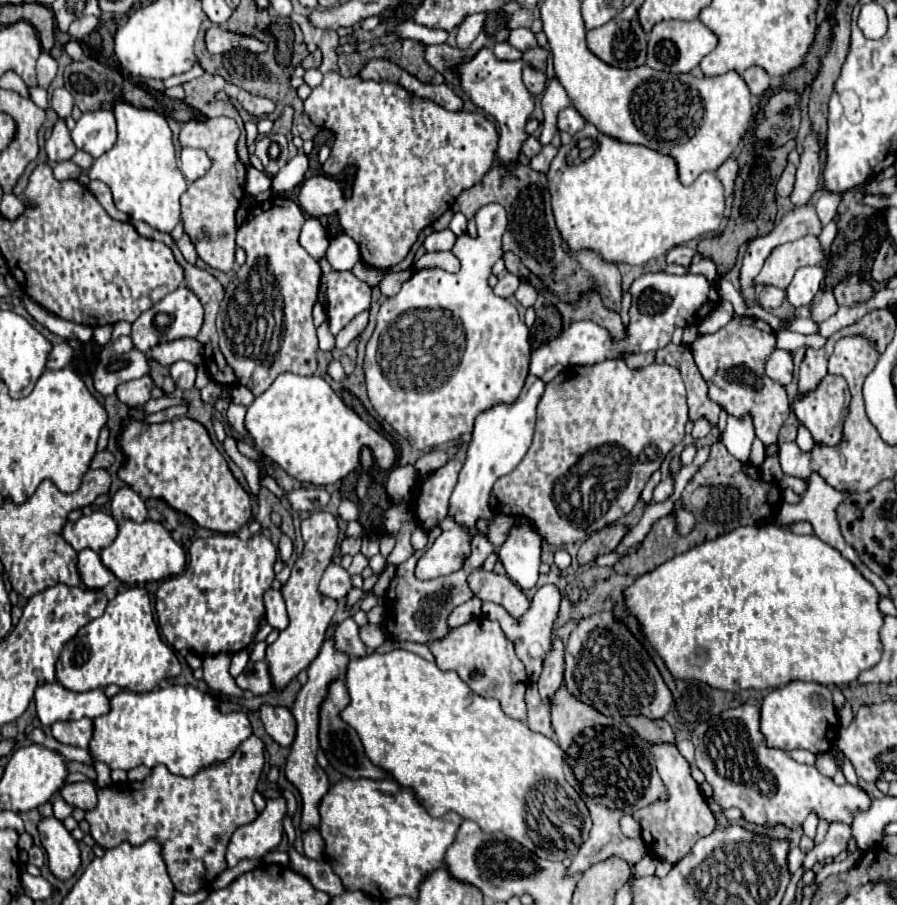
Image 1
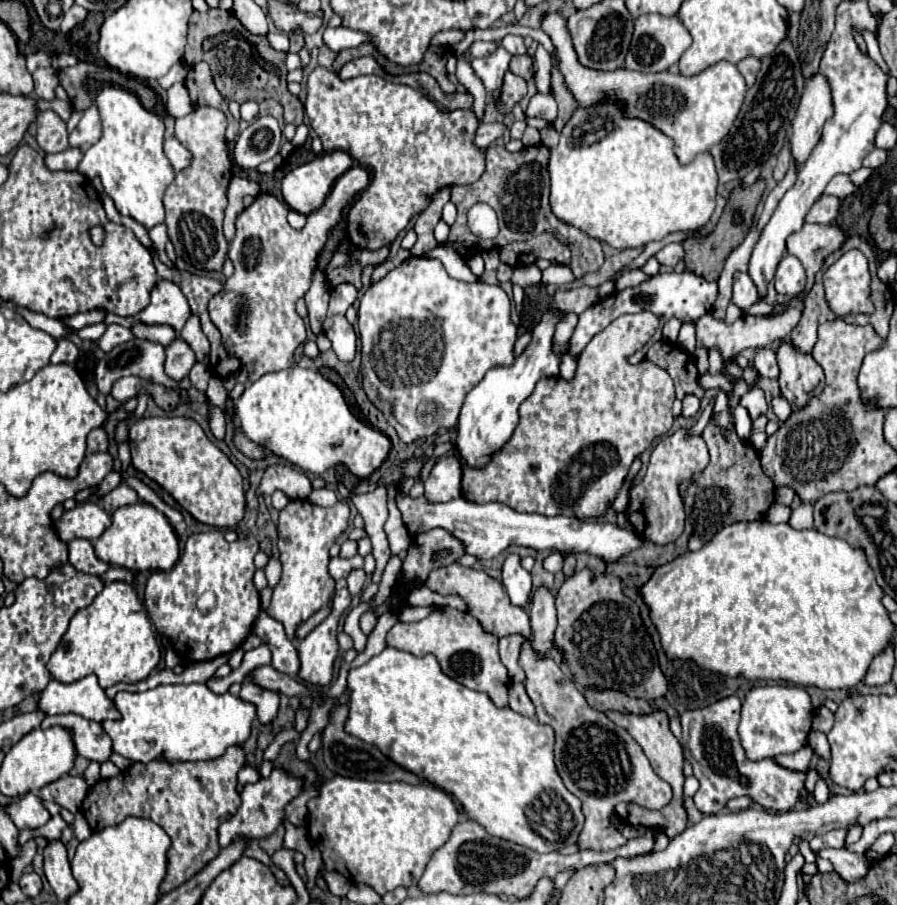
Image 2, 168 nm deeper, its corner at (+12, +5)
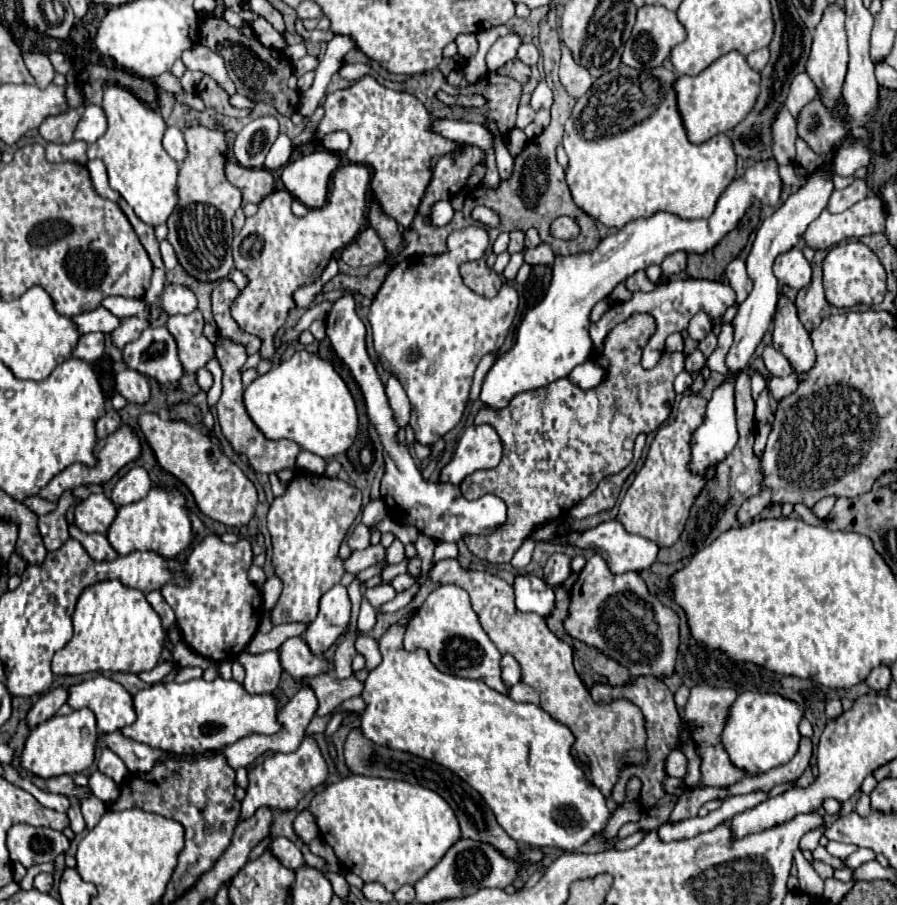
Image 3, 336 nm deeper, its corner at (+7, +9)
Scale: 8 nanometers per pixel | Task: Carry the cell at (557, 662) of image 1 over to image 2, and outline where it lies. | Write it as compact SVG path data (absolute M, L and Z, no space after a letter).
M537 589L533 599L533 609L529 613L531 617L531 637L529 643L535 649L539 657L549 657L553 649L553 635L557 627L557 615L555 615L555 599L547 589Z

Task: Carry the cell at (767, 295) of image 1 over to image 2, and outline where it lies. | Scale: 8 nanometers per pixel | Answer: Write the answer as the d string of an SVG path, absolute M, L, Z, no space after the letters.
M747 273L733 275L733 303L741 309L749 309L759 301L759 291Z

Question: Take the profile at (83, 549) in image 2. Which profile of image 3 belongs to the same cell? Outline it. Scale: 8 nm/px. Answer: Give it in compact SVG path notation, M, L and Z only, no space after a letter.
M72 525L70 527L70 535L74 539L78 539L84 545L84 549L88 551L88 555L92 559L96 559L96 561L112 561L112 559L118 557L118 553L110 545L108 537L102 535L102 533L84 533L76 525Z

